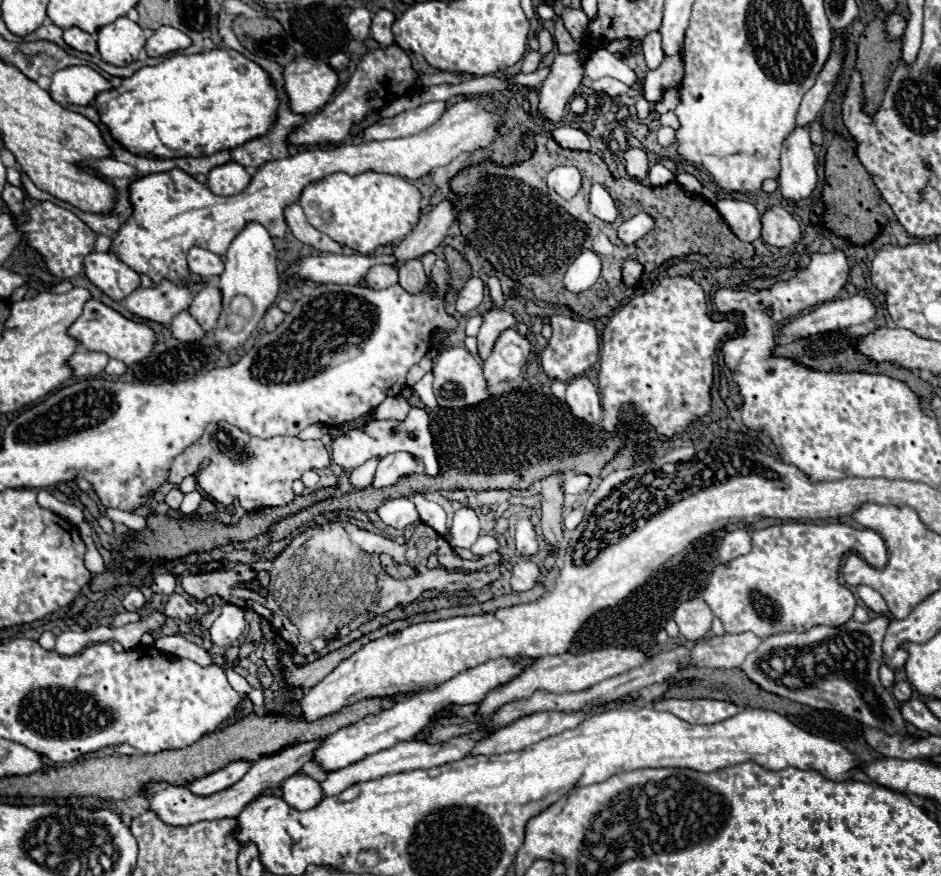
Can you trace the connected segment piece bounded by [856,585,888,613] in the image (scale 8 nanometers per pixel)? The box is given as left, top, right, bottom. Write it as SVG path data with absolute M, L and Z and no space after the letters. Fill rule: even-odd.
M858 585L856 587L856 595L866 603L866 607L870 607L874 613L888 613L888 607L884 605L884 599L880 597L880 593L876 593L872 587L868 585Z

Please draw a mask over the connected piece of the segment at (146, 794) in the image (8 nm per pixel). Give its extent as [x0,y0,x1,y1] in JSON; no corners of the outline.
[142,741,318,825]

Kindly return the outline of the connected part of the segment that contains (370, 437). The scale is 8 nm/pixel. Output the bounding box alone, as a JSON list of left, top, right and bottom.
[332,407,438,475]

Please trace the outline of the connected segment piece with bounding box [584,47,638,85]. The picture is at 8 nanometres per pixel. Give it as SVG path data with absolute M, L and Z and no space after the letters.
M600 47L584 65L584 71L590 79L602 79L602 77L614 77L626 85L634 85L638 83L638 75L636 73L622 73L622 65L624 61L610 53L608 49Z

